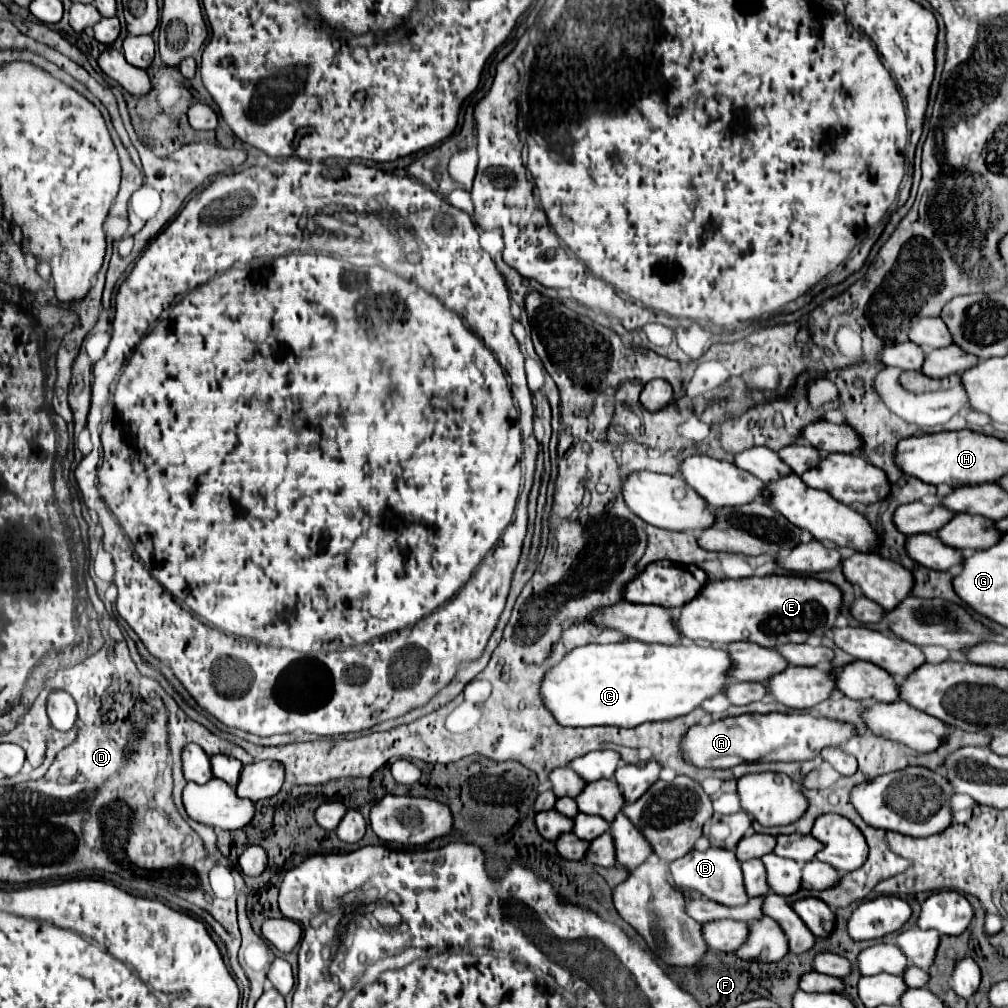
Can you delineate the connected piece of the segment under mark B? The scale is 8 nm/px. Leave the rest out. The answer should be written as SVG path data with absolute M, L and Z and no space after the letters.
M706 836L700 837L693 849L682 859L670 863L670 873L674 877L676 887L680 889L694 889L700 891L704 897L722 903L722 905L744 905L748 895L742 881L740 861L736 859L736 853L730 849L714 847Z

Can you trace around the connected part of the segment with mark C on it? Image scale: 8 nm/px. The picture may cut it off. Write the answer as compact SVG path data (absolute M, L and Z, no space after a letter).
M628 641L620 645L586 645L570 651L544 679L542 697L550 713L560 725L590 727L614 725L636 727L646 721L666 721L692 713L702 701L724 693L730 683L732 659L726 649L700 647L700 645L650 645L642 641Z

